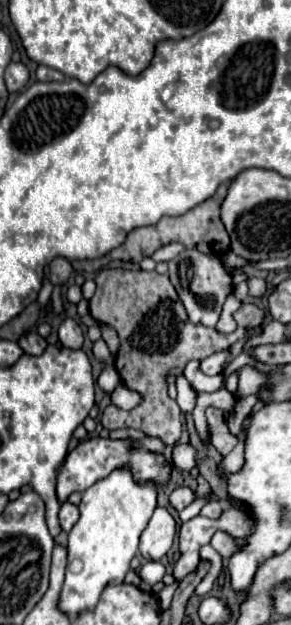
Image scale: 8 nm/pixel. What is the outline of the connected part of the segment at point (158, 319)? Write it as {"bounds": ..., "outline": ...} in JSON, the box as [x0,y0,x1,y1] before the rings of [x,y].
{"bounds":[89,269,265,441],"outline":[[[103,269],[95,277],[95,283],[97,283],[97,291],[89,301],[89,313],[95,321],[99,321],[103,325],[111,325],[117,331],[121,347],[115,357],[115,369],[117,369],[123,385],[129,391],[135,391],[141,395],[141,403],[131,411],[123,411],[115,405],[109,405],[101,415],[103,427],[107,427],[109,431],[133,427],[133,429],[143,431],[145,435],[159,437],[163,441],[177,441],[181,437],[181,409],[173,399],[167,397],[167,377],[169,375],[177,377],[179,373],[183,373],[185,365],[193,359],[203,361],[205,357],[231,347],[235,341],[245,339],[249,335],[249,331],[259,329],[263,325],[265,313],[257,305],[243,303],[241,309],[233,315],[233,319],[237,321],[237,329],[233,333],[221,333],[215,327],[191,325],[191,321],[187,321],[187,311],[183,309],[183,303],[179,301],[179,295],[177,295],[175,287],[171,285],[169,277],[159,275],[157,271],[147,273],[147,271],[127,271],[127,269]]]}

